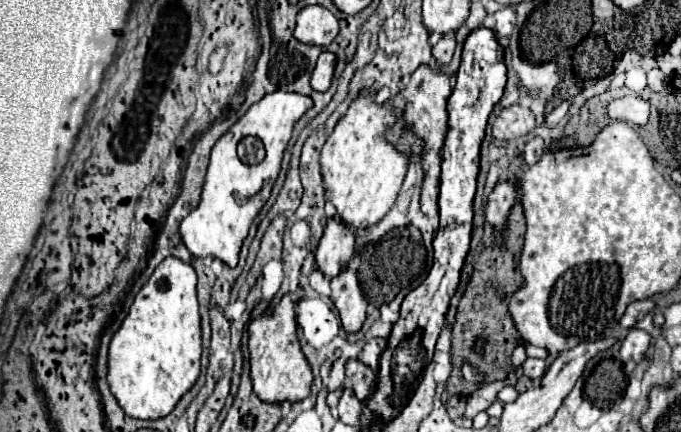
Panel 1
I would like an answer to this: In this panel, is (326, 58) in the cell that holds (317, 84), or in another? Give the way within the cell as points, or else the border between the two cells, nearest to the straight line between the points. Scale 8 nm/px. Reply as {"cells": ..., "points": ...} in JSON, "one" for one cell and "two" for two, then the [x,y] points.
{"cells":"one","points":[[319,71]]}

